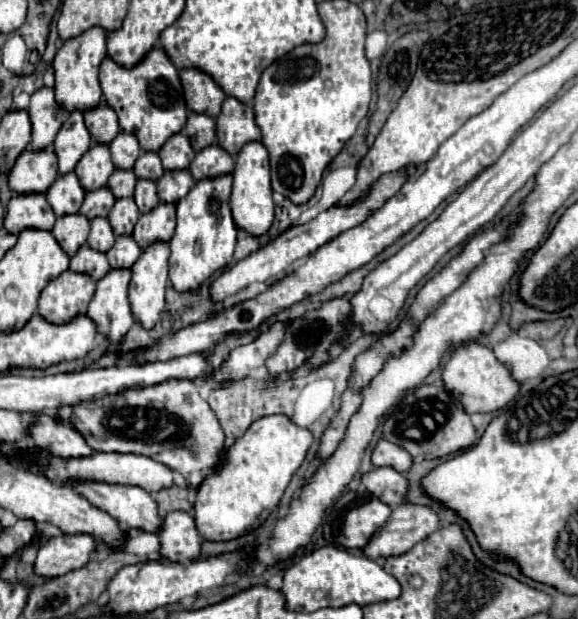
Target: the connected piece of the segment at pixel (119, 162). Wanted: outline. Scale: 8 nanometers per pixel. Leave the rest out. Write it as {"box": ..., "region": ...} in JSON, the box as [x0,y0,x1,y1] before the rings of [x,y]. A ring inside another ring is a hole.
{"box":[109,133,141,171],"region":[[[119,133],[109,143],[109,149],[111,149],[111,159],[113,159],[115,169],[123,169],[123,171],[133,169],[135,159],[141,153],[141,147],[139,147],[135,135],[127,135],[127,133]]]}

